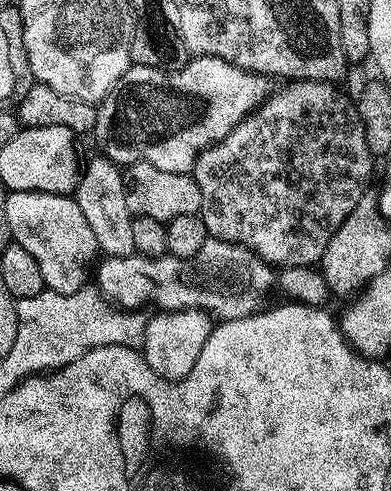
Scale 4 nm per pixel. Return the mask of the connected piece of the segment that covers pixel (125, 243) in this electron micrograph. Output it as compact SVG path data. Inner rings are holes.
M95 154L95 157L88 164L86 161L77 185L77 199L81 206L81 214L85 214L85 219L89 221L89 227L93 229L93 234L97 234L100 253L107 256L129 256L135 252L133 230L131 229L133 213L127 205L127 188L123 185L123 172L120 165L114 164L102 154Z

